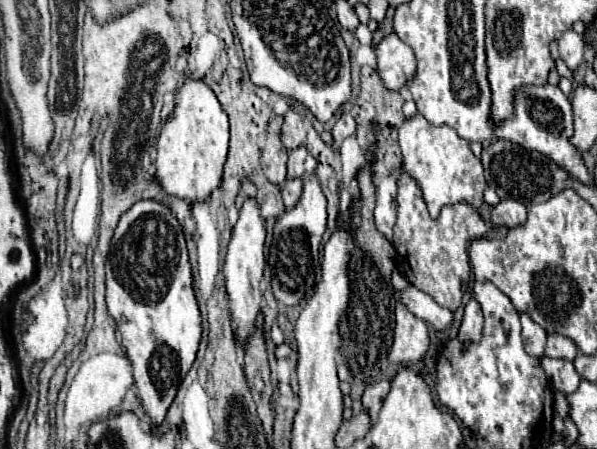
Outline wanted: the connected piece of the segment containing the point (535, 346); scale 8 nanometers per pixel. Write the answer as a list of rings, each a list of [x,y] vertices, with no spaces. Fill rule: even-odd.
[[[525,312],[519,314],[521,318],[521,328],[523,328],[523,344],[525,344],[525,352],[531,356],[543,356],[543,348],[545,348],[545,330],[535,324]]]

